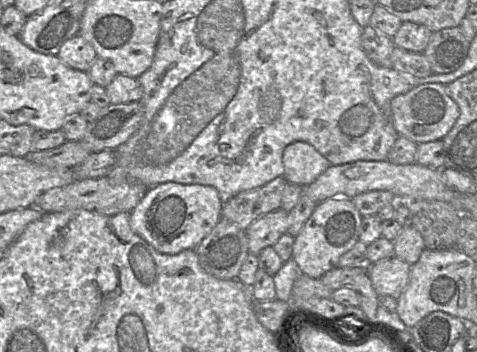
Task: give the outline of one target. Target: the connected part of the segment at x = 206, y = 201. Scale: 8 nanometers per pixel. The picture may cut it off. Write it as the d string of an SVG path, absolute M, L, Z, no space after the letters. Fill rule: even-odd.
M165 182L147 190L130 212L130 226L158 252L178 254L186 249L195 249L212 231L222 216L223 205L213 186Z

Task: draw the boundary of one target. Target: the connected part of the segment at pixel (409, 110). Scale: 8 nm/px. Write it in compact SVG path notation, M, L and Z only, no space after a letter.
M419 85L391 100L392 124L400 137L418 144L441 140L459 117L459 107L447 94L447 85Z

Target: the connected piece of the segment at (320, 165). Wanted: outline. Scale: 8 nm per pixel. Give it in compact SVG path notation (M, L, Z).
M303 141L288 144L283 151L282 160L285 179L302 187L309 185L331 166L311 144Z

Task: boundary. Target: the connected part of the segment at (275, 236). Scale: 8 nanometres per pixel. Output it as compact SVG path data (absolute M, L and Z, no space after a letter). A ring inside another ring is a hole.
M282 208L259 217L245 230L249 252L258 255L265 247L274 246L289 226L290 213Z

